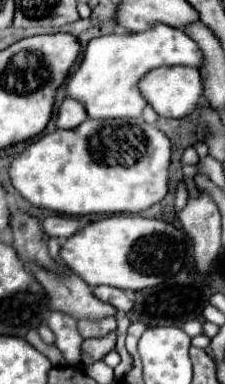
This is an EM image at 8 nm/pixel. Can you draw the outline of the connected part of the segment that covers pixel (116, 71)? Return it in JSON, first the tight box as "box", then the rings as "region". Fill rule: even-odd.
{"box":[65,23,201,119],"region":[[[161,23],[145,33],[103,35],[89,41],[77,69],[65,83],[65,97],[81,101],[89,119],[141,117],[147,101],[141,97],[137,83],[147,71],[163,65],[201,67],[201,51],[187,33]]]}

